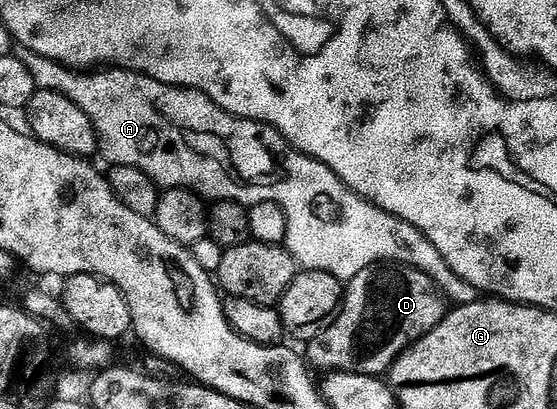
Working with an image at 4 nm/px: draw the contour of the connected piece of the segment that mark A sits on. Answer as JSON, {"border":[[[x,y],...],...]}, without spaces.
{"border":[[[21,48],[18,56],[22,63],[26,63],[26,67],[30,71],[30,75],[34,75],[34,83],[37,89],[53,89],[55,93],[66,95],[66,99],[70,99],[74,103],[78,103],[78,107],[82,107],[82,111],[86,111],[86,115],[90,115],[90,119],[94,123],[97,135],[100,136],[99,152],[104,153],[104,157],[108,160],[109,166],[114,165],[129,165],[130,167],[138,167],[142,171],[146,171],[146,175],[150,175],[150,179],[156,182],[157,186],[164,189],[190,189],[193,193],[200,194],[201,197],[209,202],[215,203],[218,201],[236,201],[239,205],[251,207],[258,201],[273,201],[282,207],[282,211],[288,220],[288,240],[286,248],[296,260],[297,266],[301,270],[317,269],[318,271],[326,271],[330,275],[334,275],[339,281],[345,283],[354,280],[364,269],[371,269],[381,263],[399,263],[402,265],[413,265],[418,271],[427,273],[429,279],[440,288],[441,293],[449,302],[455,303],[457,306],[469,305],[478,299],[478,290],[470,283],[466,283],[457,273],[452,270],[446,263],[446,259],[442,257],[438,251],[438,247],[434,247],[434,243],[430,243],[430,239],[426,239],[426,235],[416,229],[410,223],[406,223],[402,219],[398,219],[394,215],[390,215],[386,211],[382,211],[377,205],[371,205],[365,197],[359,197],[356,192],[343,181],[333,169],[323,165],[321,161],[315,161],[312,157],[307,157],[305,153],[300,152],[284,136],[273,129],[270,125],[264,125],[261,121],[248,121],[244,117],[233,117],[231,113],[227,113],[224,109],[210,100],[199,89],[177,89],[174,85],[163,85],[160,81],[155,81],[152,77],[146,77],[142,73],[133,73],[126,69],[109,68],[107,71],[96,71],[91,75],[81,75],[75,69],[69,69],[60,64],[54,59],[46,59],[46,55],[38,55],[33,49]]]}

